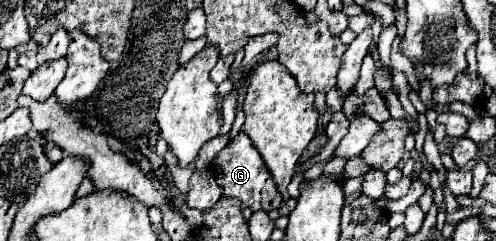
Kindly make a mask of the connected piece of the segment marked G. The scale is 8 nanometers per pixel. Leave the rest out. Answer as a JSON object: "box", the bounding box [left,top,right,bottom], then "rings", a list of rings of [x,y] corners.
{"box":[215,134,281,212],"rings":[[[239,134],[237,138],[229,140],[229,144],[215,156],[215,178],[217,184],[223,188],[225,196],[233,196],[239,198],[243,202],[243,206],[251,208],[253,212],[257,210],[277,210],[281,206],[281,194],[277,192],[277,186],[269,174],[269,170],[265,168],[259,152],[255,150],[255,146],[251,144],[251,140],[245,134]]]}

